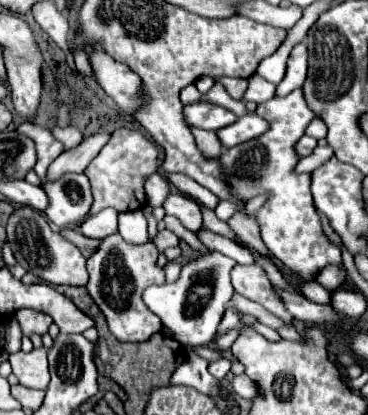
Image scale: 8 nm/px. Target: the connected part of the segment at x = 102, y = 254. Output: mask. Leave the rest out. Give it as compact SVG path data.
M110 234L86 262L90 274L86 288L106 316L110 332L120 342L144 342L162 330L160 318L156 318L156 314L152 314L142 302L142 292L148 286L164 284L164 270L156 266L158 256L160 252L152 242L130 244L120 234Z

